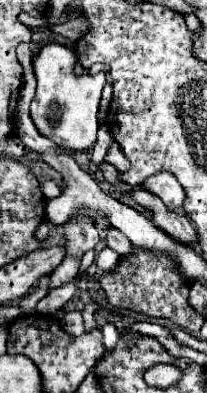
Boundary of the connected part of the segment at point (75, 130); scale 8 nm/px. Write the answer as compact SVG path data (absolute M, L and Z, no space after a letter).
M47 43L39 57L33 61L37 89L31 101L31 119L41 135L49 137L55 145L65 151L87 151L97 139L97 111L101 91L105 87L105 73L97 75L75 75L73 65L77 57L71 49L59 43Z

